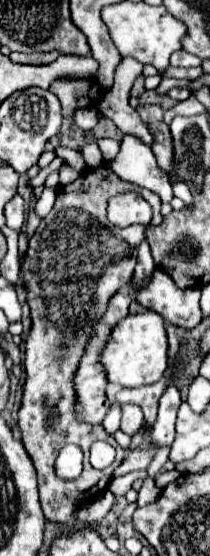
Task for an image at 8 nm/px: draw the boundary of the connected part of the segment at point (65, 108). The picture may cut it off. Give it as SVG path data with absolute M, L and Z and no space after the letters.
M56 79L50 89L62 103L62 115L74 121L74 113L78 109L96 107L102 99L104 91L96 79Z

